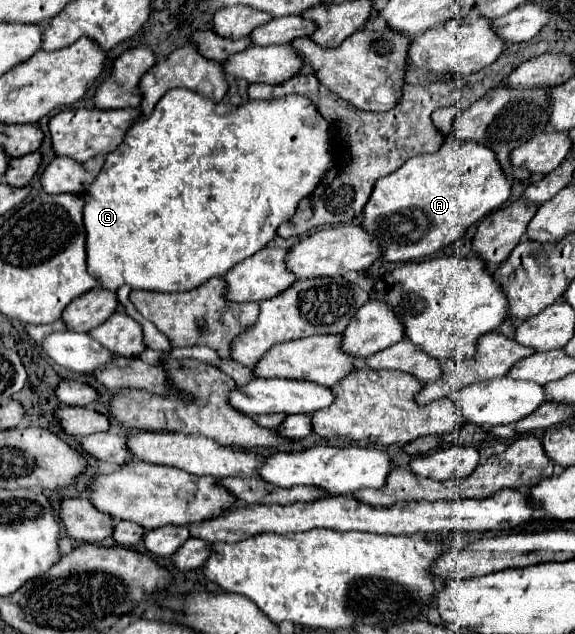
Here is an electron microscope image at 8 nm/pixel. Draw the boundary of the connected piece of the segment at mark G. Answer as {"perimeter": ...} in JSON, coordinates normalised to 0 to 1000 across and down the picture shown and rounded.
{"perimeter":[[[325,139],[294,142],[270,167],[266,180],[245,192],[235,192],[210,230],[183,249],[179,268],[151,300],[148,315],[148,360],[151,360],[151,423],[155,432],[165,435],[179,454],[203,457],[214,448],[224,448],[242,457],[273,457],[273,461],[325,461],[370,435],[388,435],[412,413],[433,407],[437,401],[457,394],[475,375],[482,360],[506,347],[517,334],[517,325],[527,312],[541,309],[558,281],[572,265],[579,265],[579,196],[569,192],[544,167],[537,155],[523,148],[506,148],[499,155],[475,158],[430,158],[430,164],[405,167],[398,161],[374,161],[353,155]]]}

